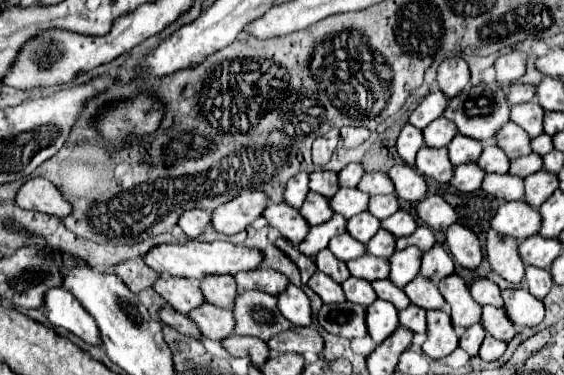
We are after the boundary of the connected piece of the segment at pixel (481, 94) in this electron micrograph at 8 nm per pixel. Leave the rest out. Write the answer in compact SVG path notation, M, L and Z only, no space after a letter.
M489 84L489 86L467 86L459 96L451 98L443 116L457 126L457 132L481 142L491 142L495 132L509 120L511 106L505 100L505 86Z

